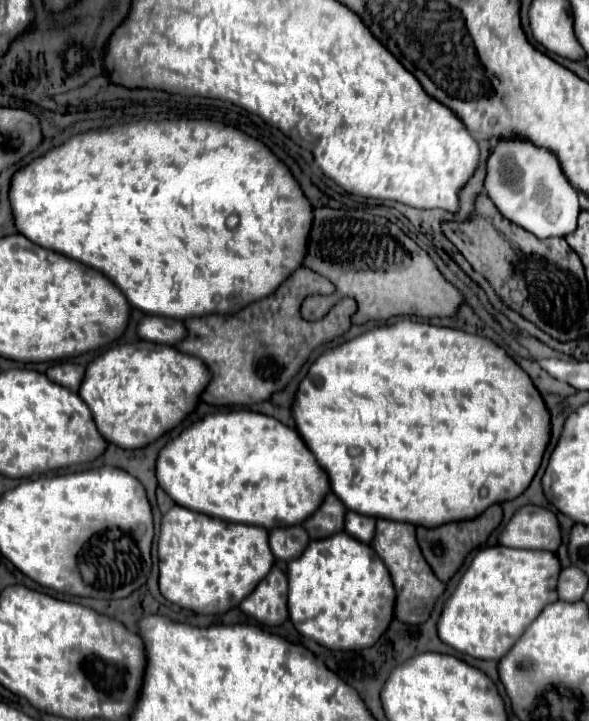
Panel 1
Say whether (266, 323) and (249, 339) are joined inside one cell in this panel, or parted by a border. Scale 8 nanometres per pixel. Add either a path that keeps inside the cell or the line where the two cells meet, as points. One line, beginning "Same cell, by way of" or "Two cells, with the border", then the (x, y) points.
Same cell, by way of (258, 332)

